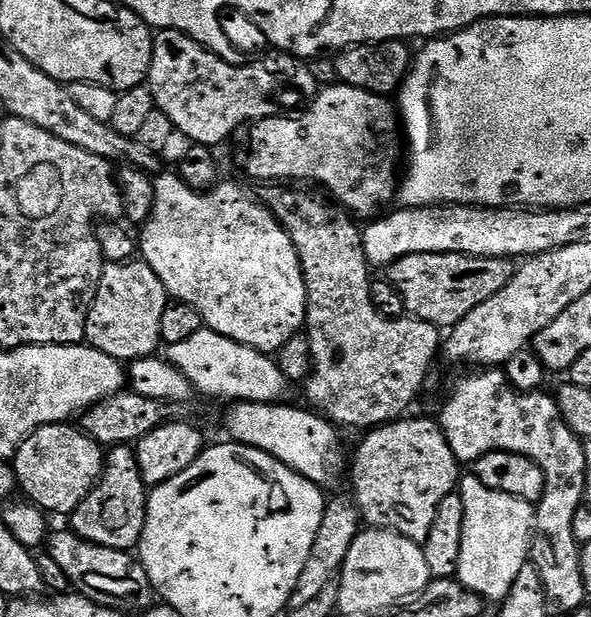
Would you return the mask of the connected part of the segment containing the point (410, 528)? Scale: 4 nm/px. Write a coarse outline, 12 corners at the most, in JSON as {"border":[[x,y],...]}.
{"border":[[432,419],[371,428],[360,518],[423,544],[462,465]]}

